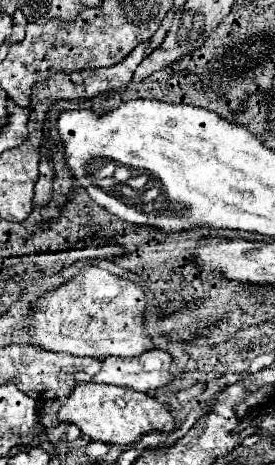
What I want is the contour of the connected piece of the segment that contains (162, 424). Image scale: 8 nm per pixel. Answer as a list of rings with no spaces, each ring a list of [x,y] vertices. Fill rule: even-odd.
[[[79,384],[73,388],[69,398],[59,410],[59,420],[61,422],[73,422],[79,426],[79,430],[99,442],[107,444],[133,444],[137,442],[143,434],[151,430],[163,430],[171,432],[175,430],[175,418],[171,410],[157,402],[153,396],[137,390],[125,390],[123,386],[109,386],[109,384]]]

